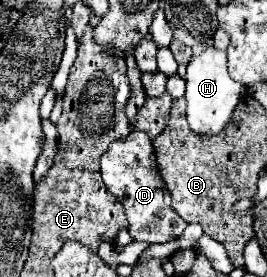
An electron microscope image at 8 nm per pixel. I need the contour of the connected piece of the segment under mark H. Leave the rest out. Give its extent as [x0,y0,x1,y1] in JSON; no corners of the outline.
[187,46,245,134]

